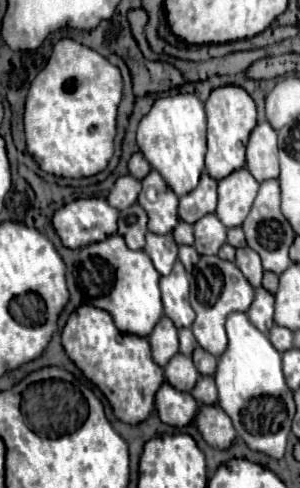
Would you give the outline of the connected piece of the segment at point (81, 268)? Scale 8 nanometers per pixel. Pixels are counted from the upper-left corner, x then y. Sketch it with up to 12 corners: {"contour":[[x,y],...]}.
{"contour":[[119,234],[79,252],[83,300],[147,338],[163,316],[159,278]]}

